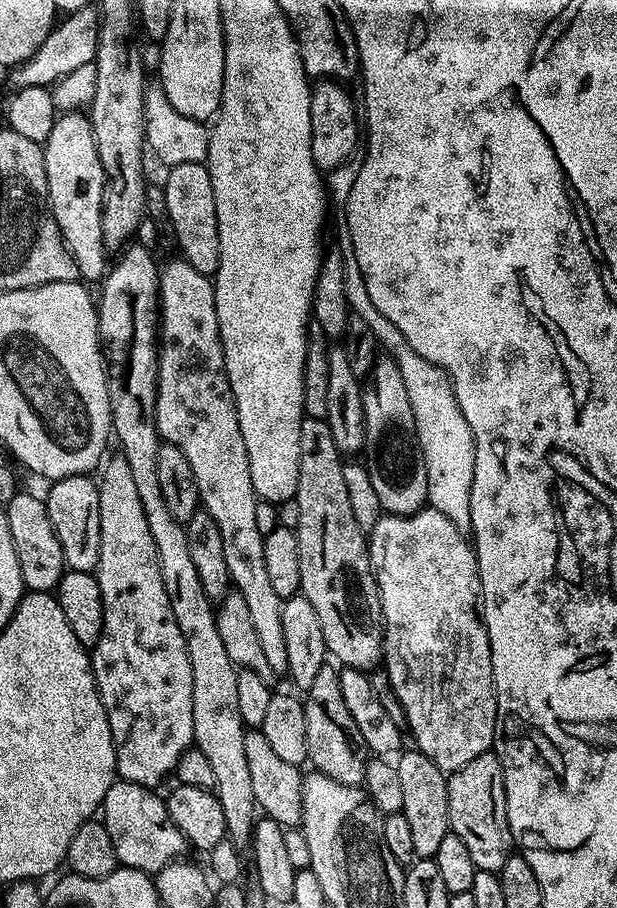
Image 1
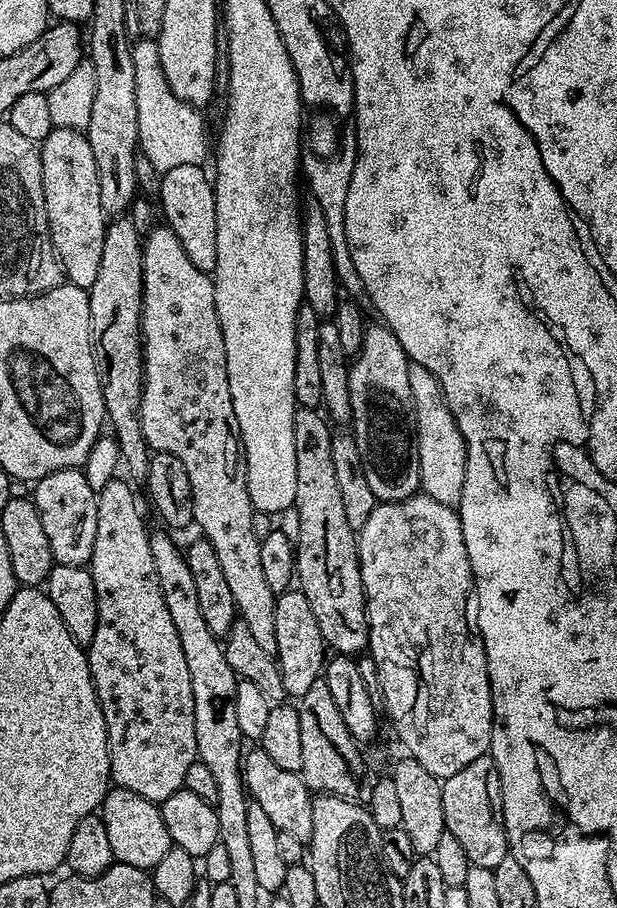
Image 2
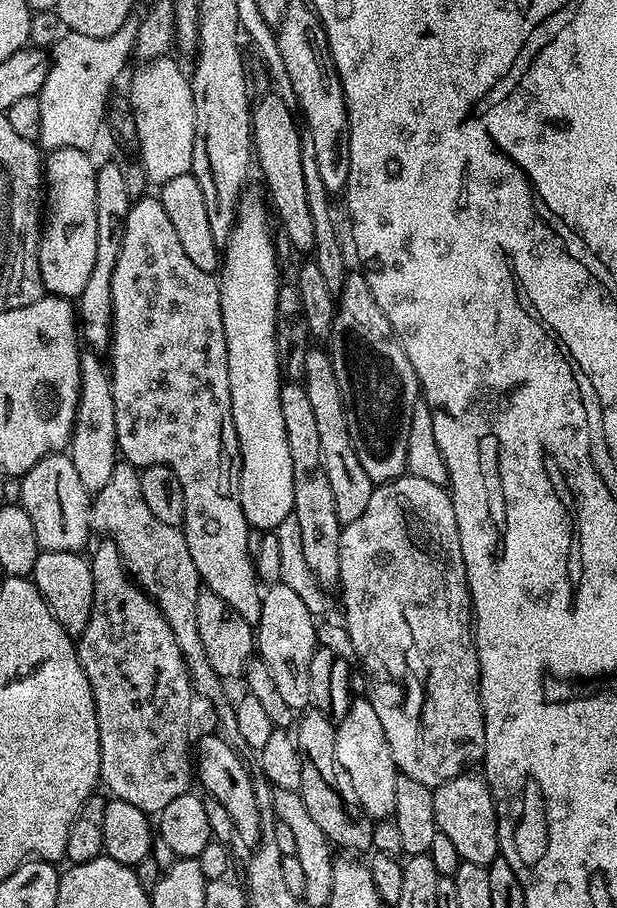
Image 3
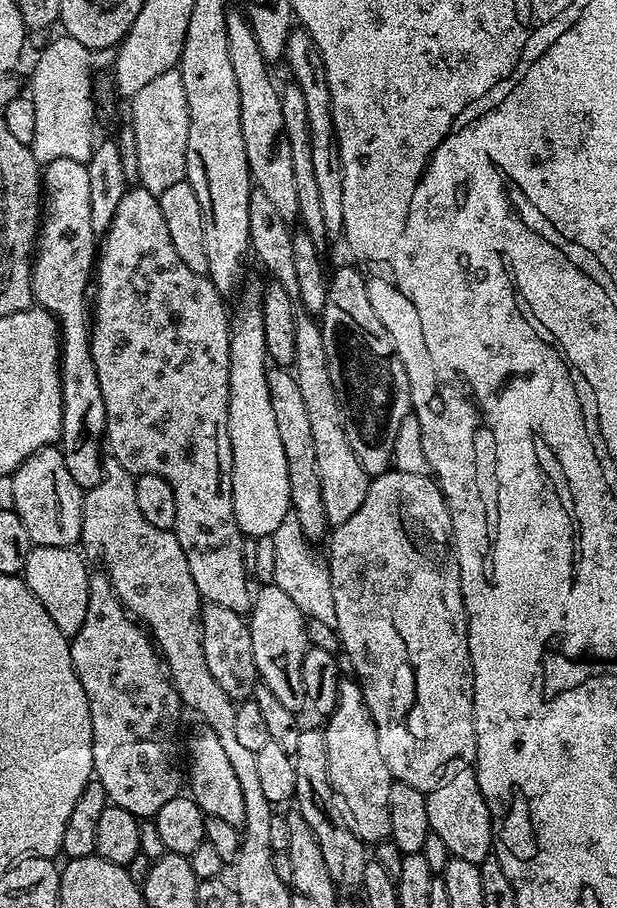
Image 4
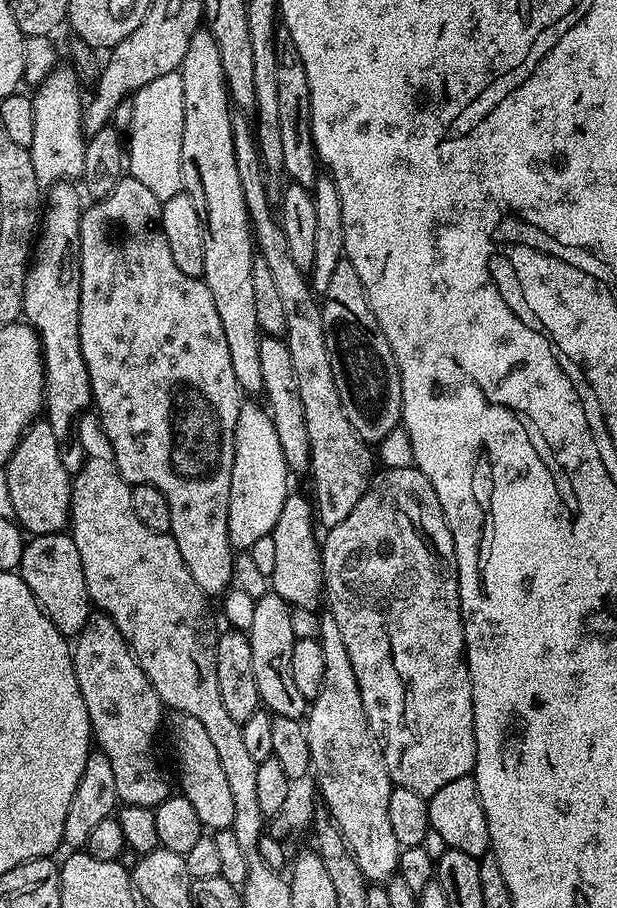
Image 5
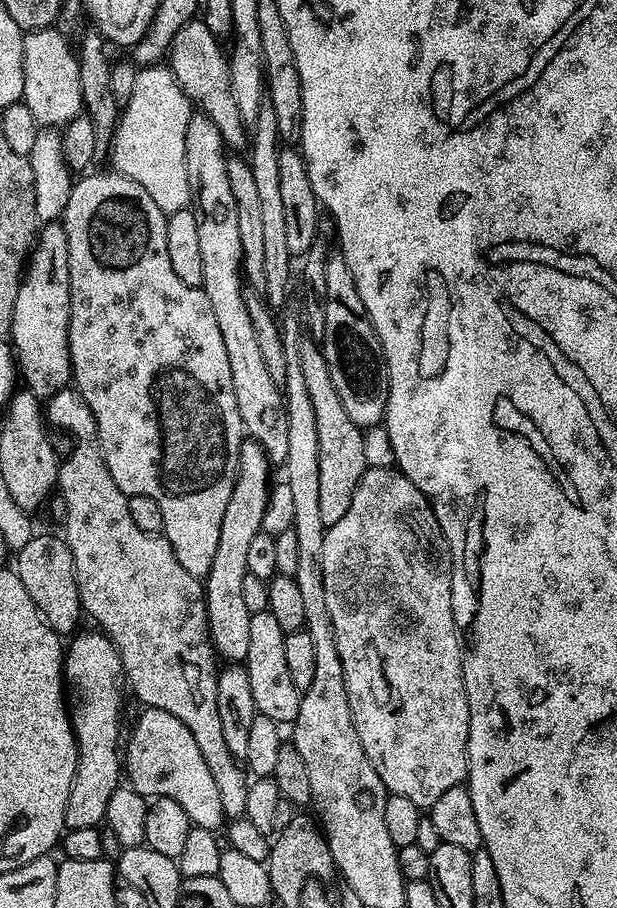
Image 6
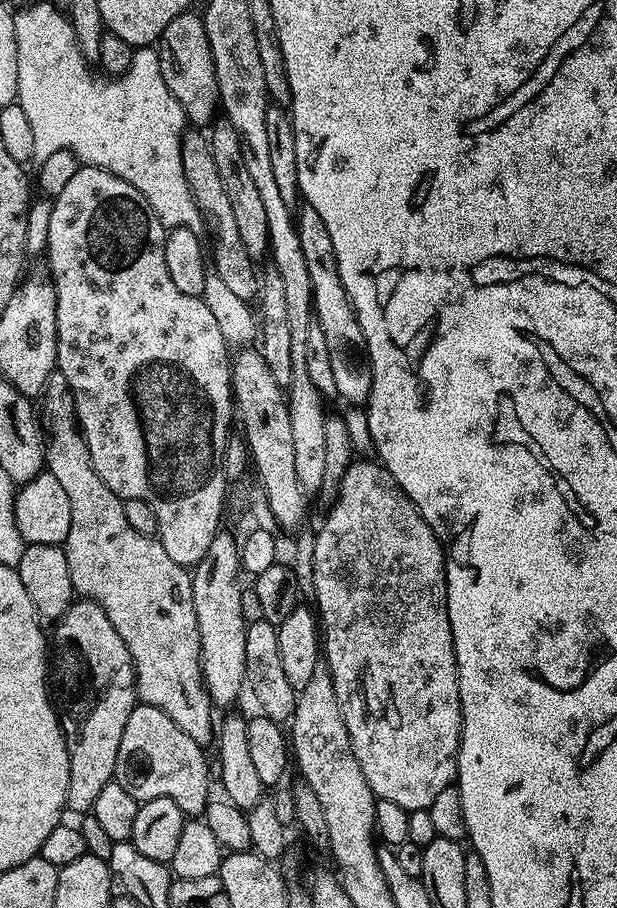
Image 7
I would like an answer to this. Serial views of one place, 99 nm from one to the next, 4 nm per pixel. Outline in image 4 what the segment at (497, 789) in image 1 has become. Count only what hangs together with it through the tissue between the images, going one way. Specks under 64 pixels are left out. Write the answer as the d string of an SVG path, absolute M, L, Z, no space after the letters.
M472 768L462 770L462 774L454 774L450 782L438 786L438 790L427 793L427 798L428 827L431 832L438 834L438 838L442 838L442 842L446 842L449 857L466 858L466 862L479 865L487 856L493 855L490 810L486 806L486 798L482 798L482 790Z

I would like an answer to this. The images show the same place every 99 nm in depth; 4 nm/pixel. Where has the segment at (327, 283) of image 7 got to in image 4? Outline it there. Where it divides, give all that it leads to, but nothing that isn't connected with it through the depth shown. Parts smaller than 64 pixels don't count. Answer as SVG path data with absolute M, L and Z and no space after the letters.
M351 267L340 268L333 276L331 273L324 310L318 320L322 346L326 346L328 382L344 408L350 446L368 477L374 477L389 471L398 426L412 412L410 378L406 378L406 366L402 366L394 338L390 338L382 318L370 306L364 273L359 267Z

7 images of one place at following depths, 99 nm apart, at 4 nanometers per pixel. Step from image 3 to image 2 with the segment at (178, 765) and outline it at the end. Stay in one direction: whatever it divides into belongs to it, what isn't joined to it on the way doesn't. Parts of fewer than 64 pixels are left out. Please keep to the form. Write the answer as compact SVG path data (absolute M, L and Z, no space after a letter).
M123 478L110 481L98 493L96 505L98 534L94 534L90 571L98 598L98 630L94 630L94 638L86 651L94 690L108 731L111 783L147 800L163 802L184 787L186 770L198 760L190 669L186 667L186 654L182 654L182 642L178 642L178 630L174 630L174 618L170 618L162 594L154 554L148 542L150 534L144 530L131 486Z

